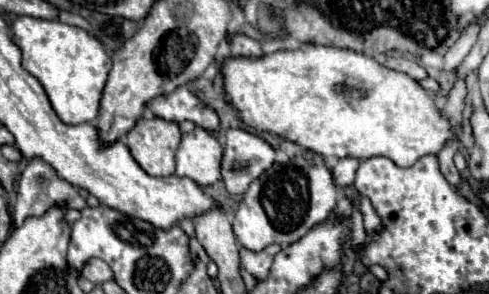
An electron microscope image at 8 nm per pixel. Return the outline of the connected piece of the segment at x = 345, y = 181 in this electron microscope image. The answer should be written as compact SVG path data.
M340 159L336 167L332 167L332 175L334 175L334 183L338 187L348 187L354 183L354 175L356 175L356 169L358 169L360 161L358 159Z

